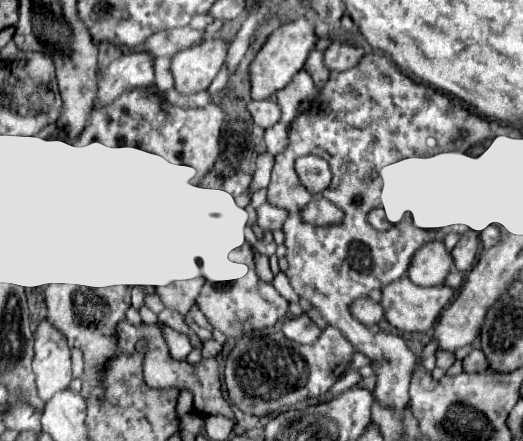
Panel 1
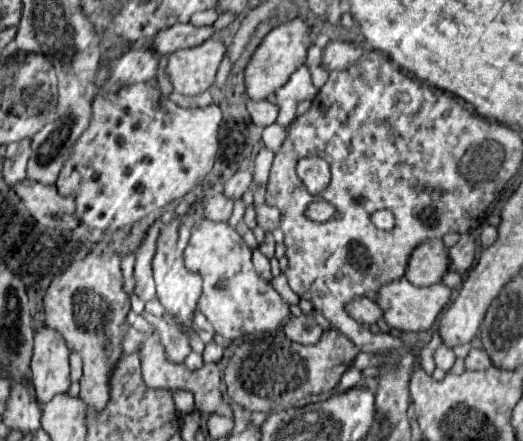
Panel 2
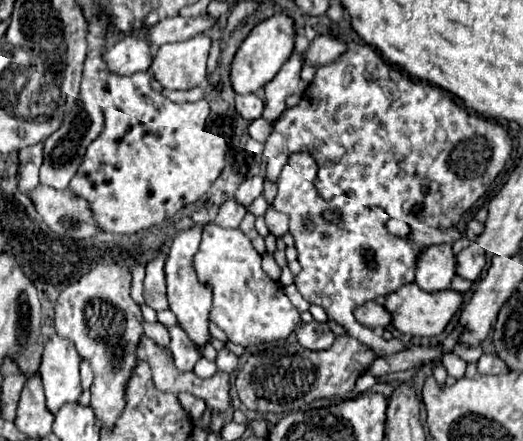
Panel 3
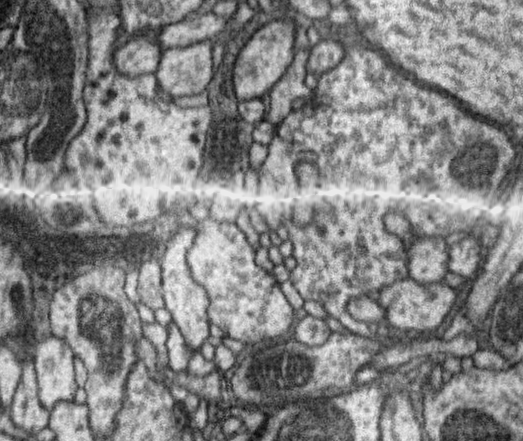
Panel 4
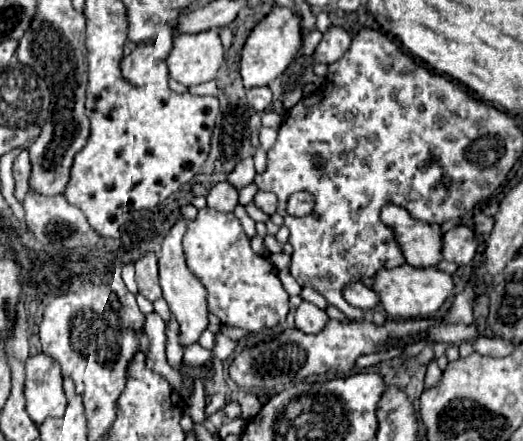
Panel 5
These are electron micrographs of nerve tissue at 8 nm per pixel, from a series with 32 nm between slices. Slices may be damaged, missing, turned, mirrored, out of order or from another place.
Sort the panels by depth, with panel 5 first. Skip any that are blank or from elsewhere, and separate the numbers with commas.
5, 4, 3, 2, 1

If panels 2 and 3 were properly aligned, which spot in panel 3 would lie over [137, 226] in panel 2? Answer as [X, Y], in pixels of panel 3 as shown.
[148, 231]

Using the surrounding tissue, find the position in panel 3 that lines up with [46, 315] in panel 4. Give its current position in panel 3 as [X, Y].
[50, 319]

